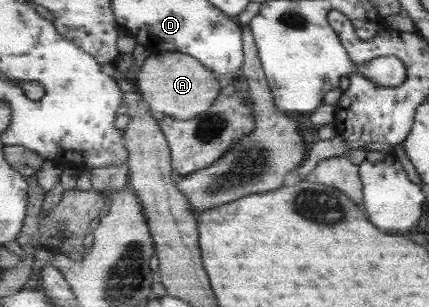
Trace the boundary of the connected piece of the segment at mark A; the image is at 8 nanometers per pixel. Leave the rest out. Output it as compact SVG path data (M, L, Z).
M158 50L134 75L139 81L139 90L145 103L152 106L152 110L183 120L193 120L207 113L222 94L222 84L217 73L199 58L184 52Z

